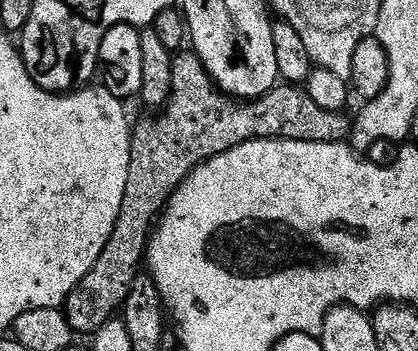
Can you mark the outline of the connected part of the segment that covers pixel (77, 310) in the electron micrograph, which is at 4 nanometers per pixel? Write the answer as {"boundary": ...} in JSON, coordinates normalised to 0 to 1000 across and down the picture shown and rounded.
{"boundary":[[[428,148],[416,157],[409,271],[380,328],[385,328],[383,336],[342,336],[333,350],[328,345],[321,350],[313,376],[309,490],[299,513],[299,547],[289,570],[280,638],[270,638],[270,661],[242,729],[232,729],[232,752],[213,764],[208,783],[165,832],[160,858],[153,863],[153,895],[182,954],[225,954],[251,920],[268,915],[294,875],[309,843],[309,821],[318,821],[318,798],[337,778],[337,761],[344,755],[352,695],[366,664],[366,635],[376,615],[388,613],[411,541],[445,513],[457,487],[488,456],[541,427],[555,427],[579,405],[608,405],[612,393],[699,393],[713,405],[828,407],[844,368],[842,339],[837,333],[830,339],[821,313],[768,308],[768,296],[758,296],[758,285],[749,285],[749,274],[734,265],[732,254],[706,239],[660,239],[641,268],[627,268],[620,279],[581,288],[555,279],[517,245],[490,182],[464,148]]]}

